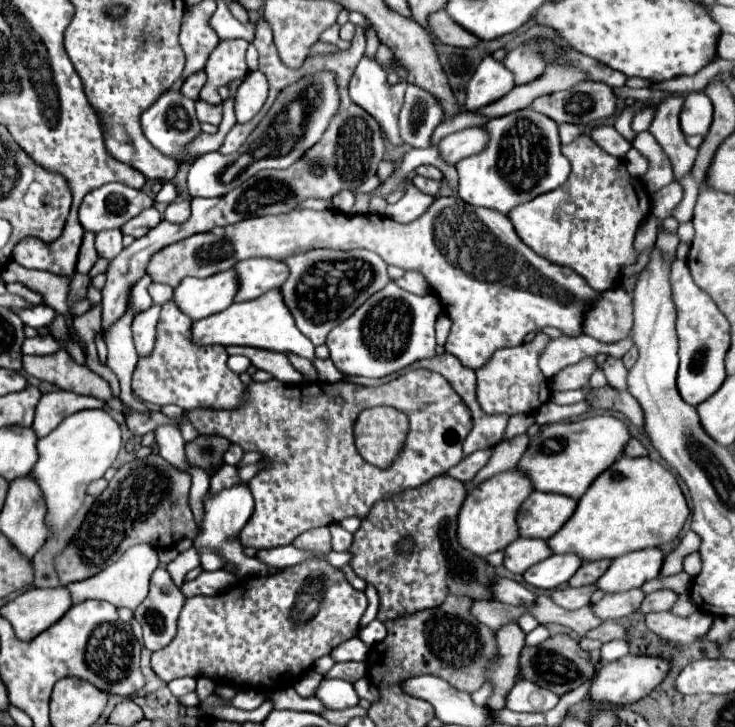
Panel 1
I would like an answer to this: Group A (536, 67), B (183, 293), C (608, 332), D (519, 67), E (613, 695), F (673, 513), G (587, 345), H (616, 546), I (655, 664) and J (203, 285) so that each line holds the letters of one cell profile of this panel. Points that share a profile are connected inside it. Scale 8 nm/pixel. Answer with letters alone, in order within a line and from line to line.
A D
B J
C
E I
F H
G

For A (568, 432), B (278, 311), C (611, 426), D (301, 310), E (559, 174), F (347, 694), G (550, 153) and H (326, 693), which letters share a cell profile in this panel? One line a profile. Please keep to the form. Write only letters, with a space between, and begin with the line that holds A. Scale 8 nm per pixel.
A C
B
D
E G
F H

